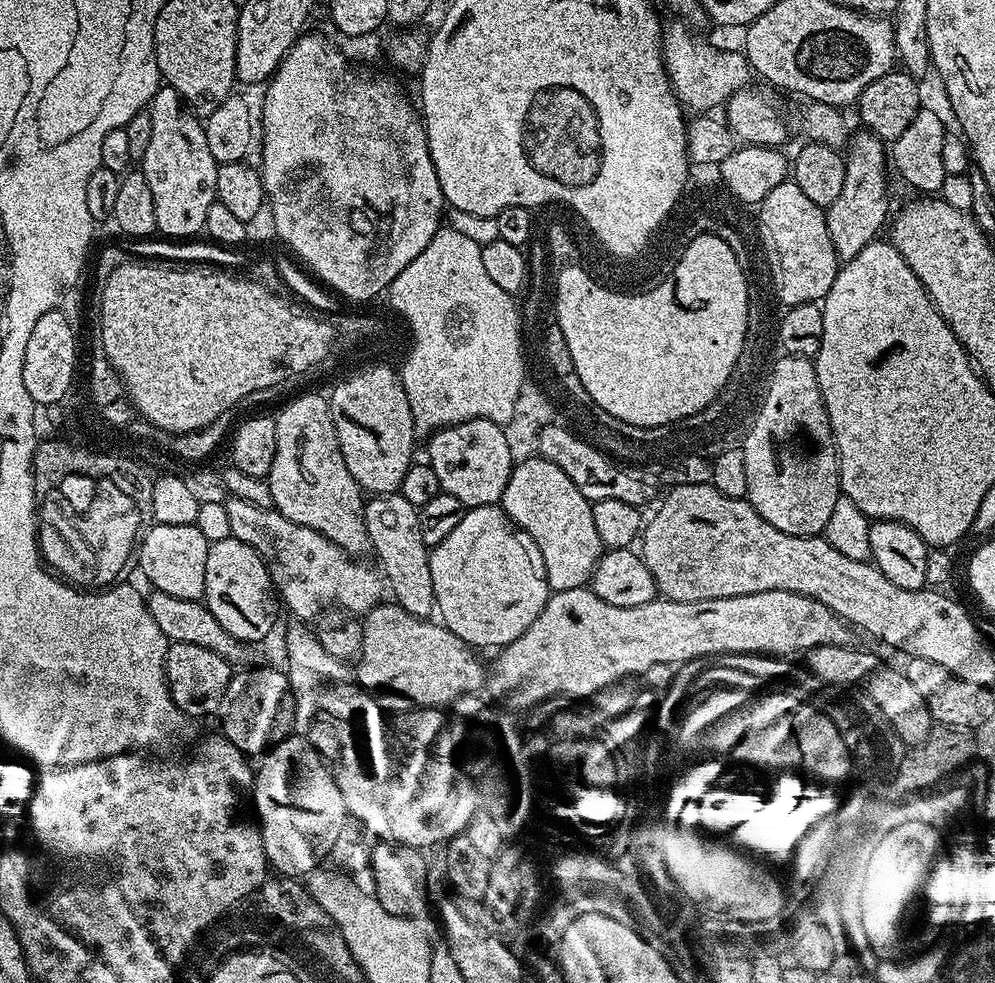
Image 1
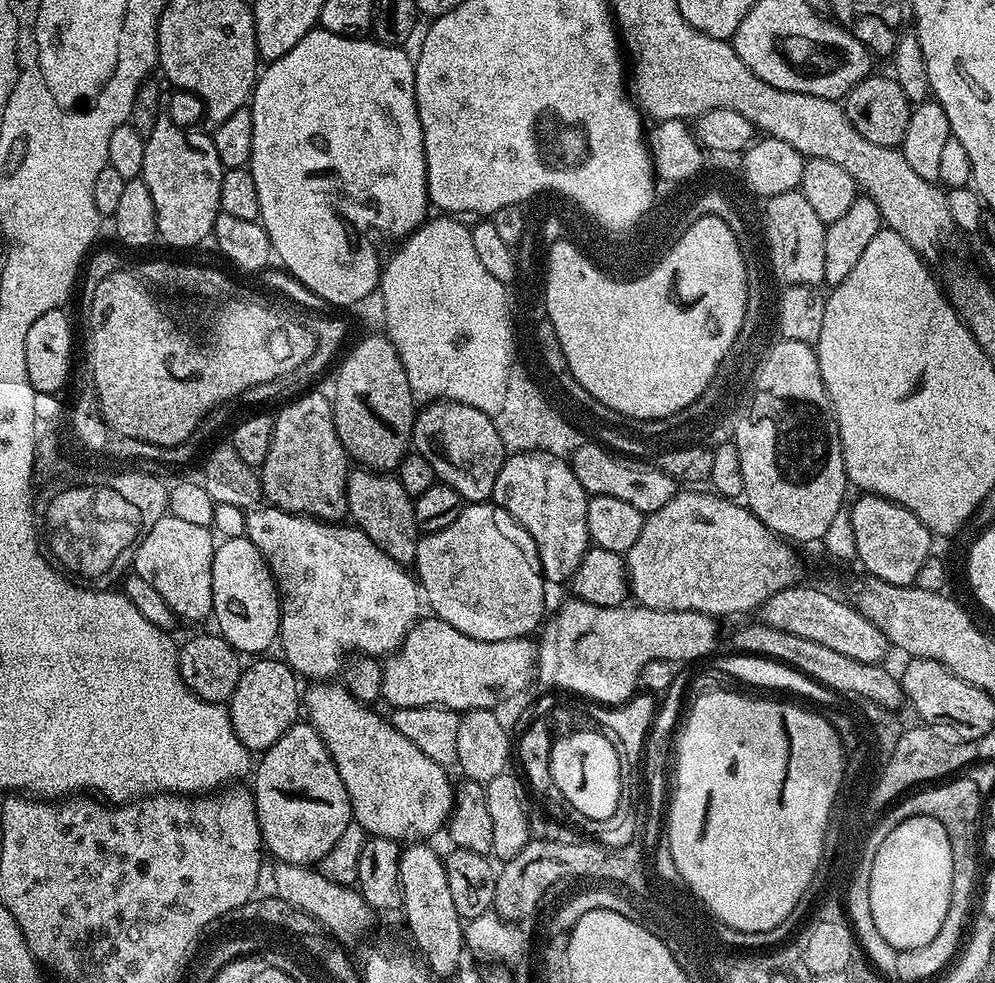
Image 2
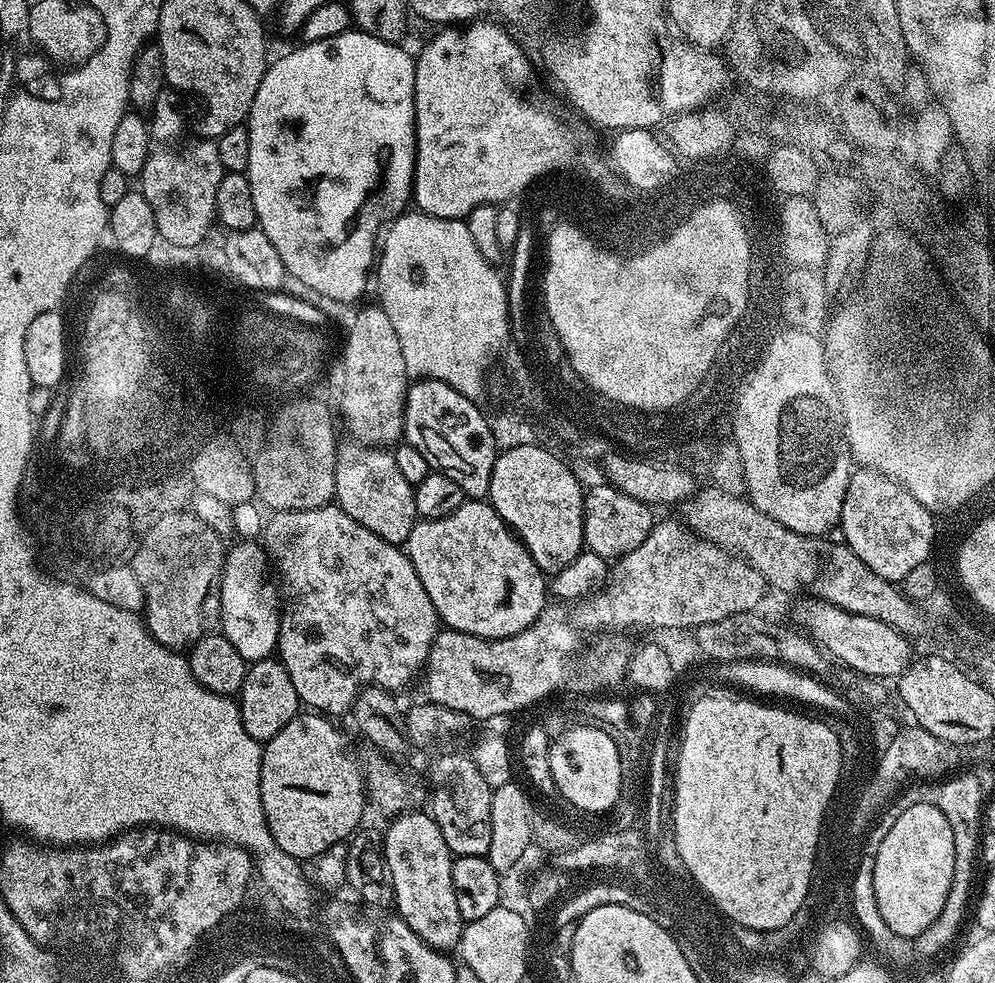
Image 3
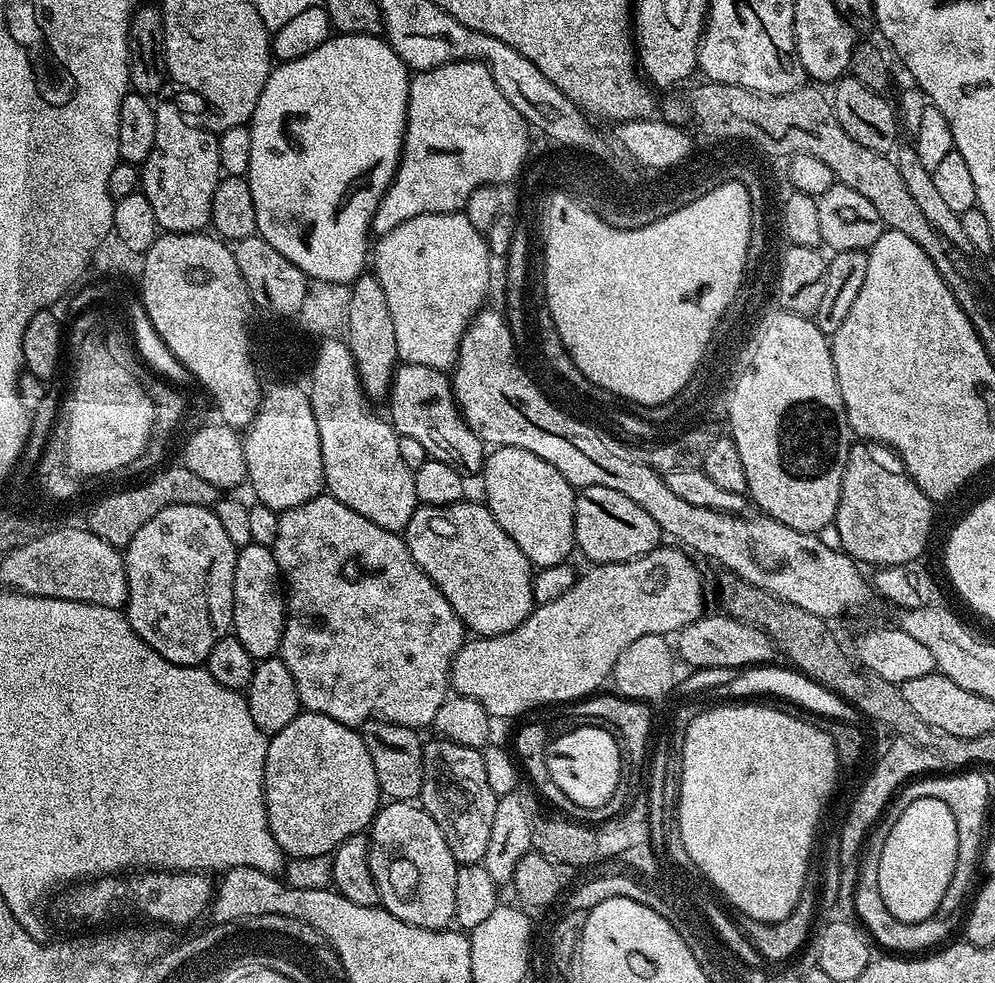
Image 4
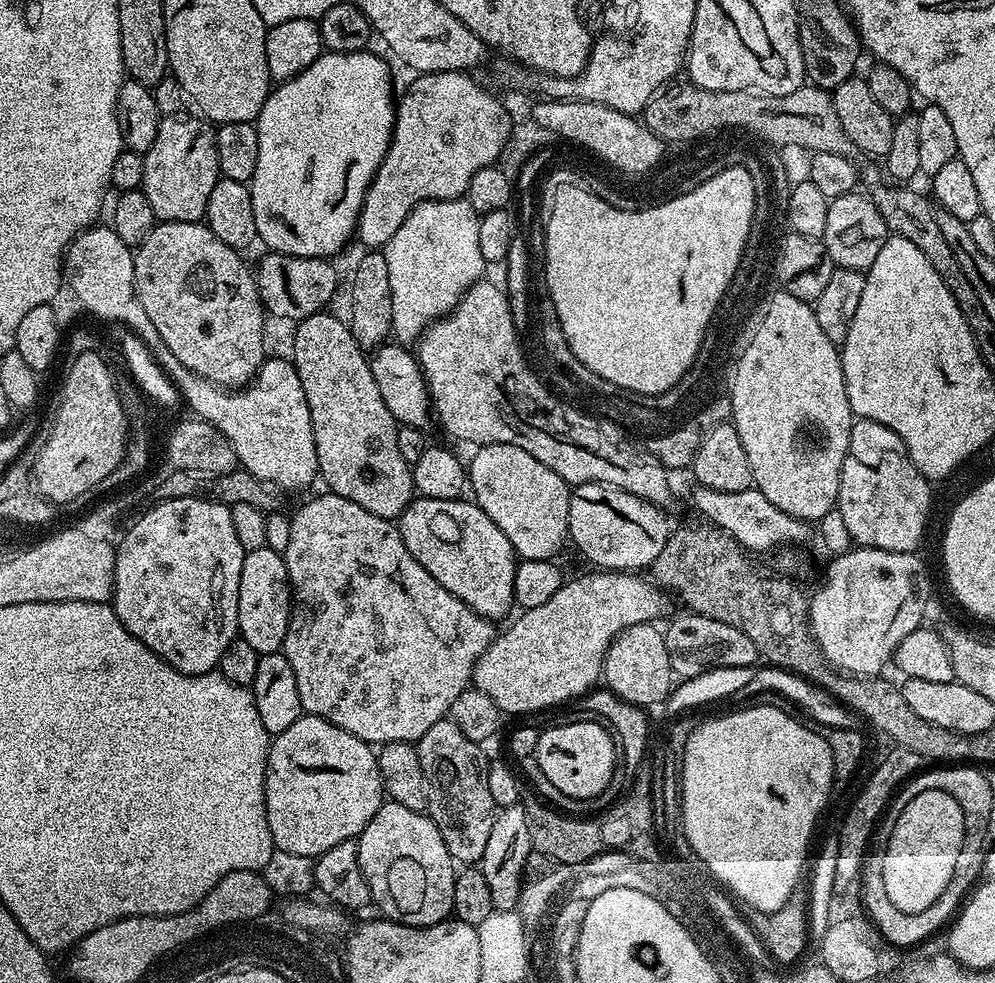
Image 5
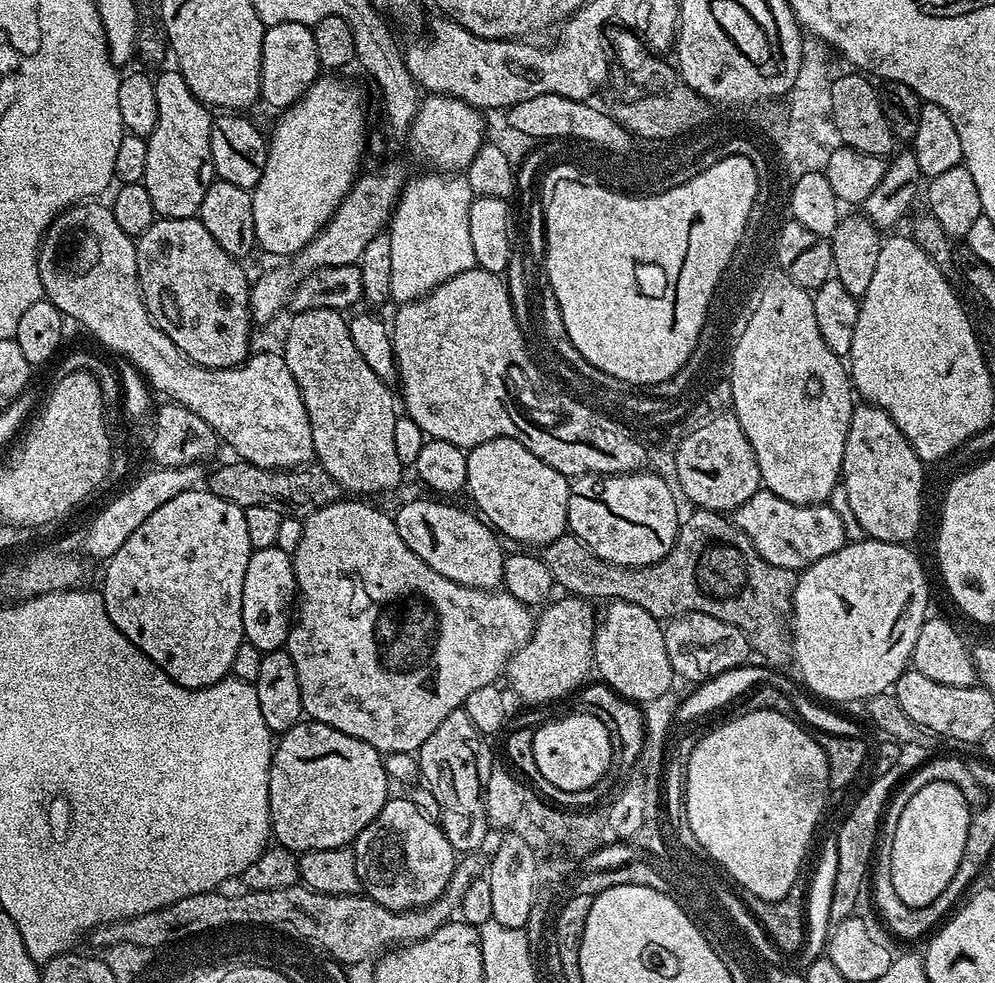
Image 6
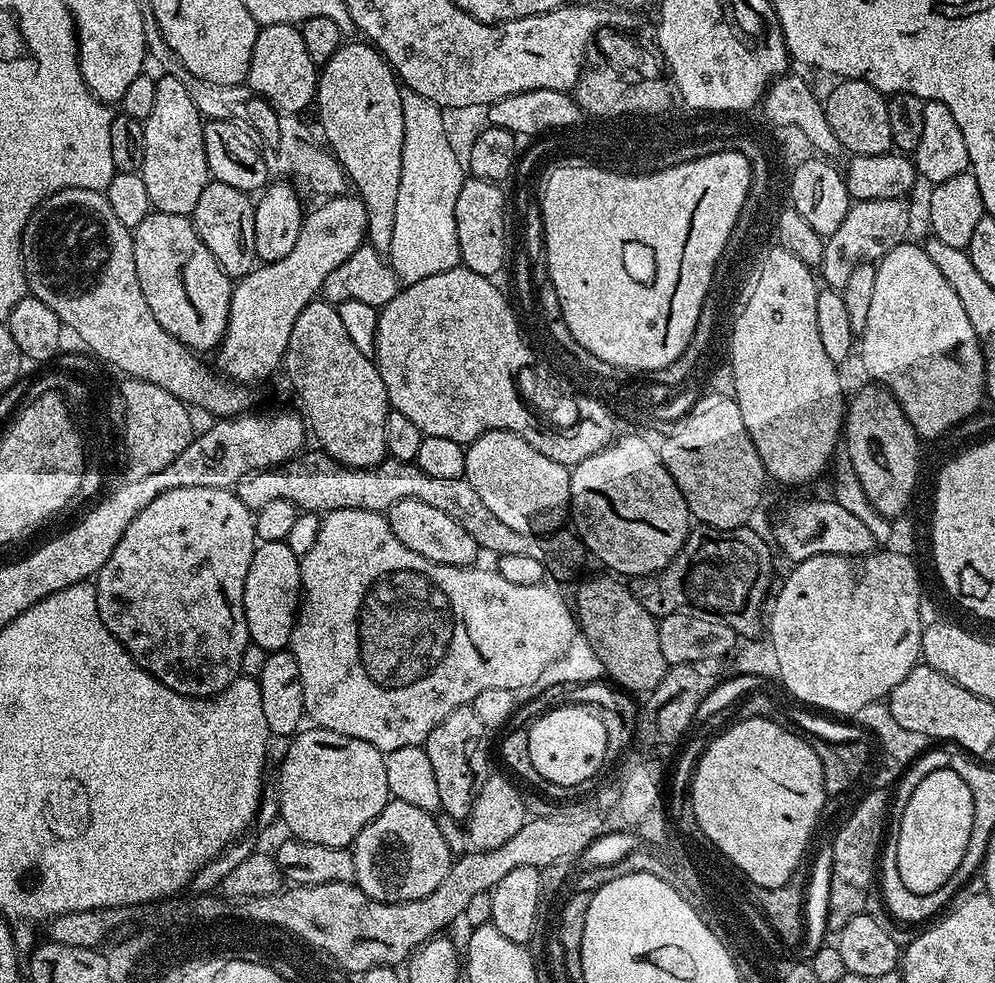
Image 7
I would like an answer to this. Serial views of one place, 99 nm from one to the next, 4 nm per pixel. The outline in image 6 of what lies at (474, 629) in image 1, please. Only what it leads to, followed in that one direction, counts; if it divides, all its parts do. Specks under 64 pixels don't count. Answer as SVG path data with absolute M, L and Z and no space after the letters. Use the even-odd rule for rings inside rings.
M417 498L401 503L400 509L394 512L396 529L398 534L402 534L402 542L406 542L406 546L410 546L410 550L414 550L414 554L418 554L418 558L422 558L426 566L430 566L430 570L438 570L438 574L442 574L442 578L450 578L450 582L458 582L471 588L499 589L504 583L502 570L506 552L505 549L500 549L501 541L497 533L475 511L472 513L464 508L455 508L454 505L448 504L452 502L441 502L436 498L428 499L432 500Z

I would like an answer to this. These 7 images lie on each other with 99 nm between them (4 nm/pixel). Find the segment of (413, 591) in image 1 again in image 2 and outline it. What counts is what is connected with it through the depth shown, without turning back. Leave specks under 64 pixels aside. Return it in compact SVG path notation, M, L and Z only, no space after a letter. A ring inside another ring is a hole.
M363 466L353 467L348 473L346 498L348 499L348 516L354 521L355 527L365 532L382 551L390 554L390 558L394 558L394 562L405 566L415 565L421 533L416 527L414 506L412 505L413 497L408 496L406 490L402 490L402 482L395 475L387 472L374 472L371 468Z

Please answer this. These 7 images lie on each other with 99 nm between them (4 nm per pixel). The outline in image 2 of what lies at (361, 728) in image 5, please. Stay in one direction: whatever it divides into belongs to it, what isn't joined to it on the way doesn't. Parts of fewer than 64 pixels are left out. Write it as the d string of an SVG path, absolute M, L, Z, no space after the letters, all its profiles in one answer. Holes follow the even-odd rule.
M257 506L248 512L246 518L246 530L244 535L266 558L270 566L272 576L276 579L276 591L280 594L280 634L278 637L278 648L281 648L284 663L291 666L297 677L308 679L308 682L328 682L341 675L344 662L349 654L360 653L375 658L387 658L398 651L404 645L406 634L421 619L420 604L422 608L422 592L418 587L418 581L405 565L394 562L390 554L386 554L378 547L368 535L360 528L348 522L325 522L314 516L306 516L298 512L287 512L275 506Z

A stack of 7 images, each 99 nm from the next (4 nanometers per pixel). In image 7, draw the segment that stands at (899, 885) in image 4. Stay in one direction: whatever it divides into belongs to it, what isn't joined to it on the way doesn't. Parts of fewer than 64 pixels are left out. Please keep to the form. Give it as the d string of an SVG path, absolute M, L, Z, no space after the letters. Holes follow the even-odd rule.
M949 766L942 770L934 770L934 774L926 774L922 782L918 782L918 790L910 797L906 810L898 818L900 829L894 832L898 842L898 874L902 880L907 880L906 886L914 894L923 896L936 884L945 884L948 877L955 876L958 871L958 862L963 860L972 842L972 823L976 807L972 797L972 785L955 772L955 767Z

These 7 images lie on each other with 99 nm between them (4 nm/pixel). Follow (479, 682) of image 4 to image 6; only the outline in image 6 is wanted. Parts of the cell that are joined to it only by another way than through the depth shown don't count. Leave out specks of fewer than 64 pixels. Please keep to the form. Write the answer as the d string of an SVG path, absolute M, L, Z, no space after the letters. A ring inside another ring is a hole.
M565 595L564 600L557 599L549 603L543 609L544 612L535 617L532 636L527 644L517 650L508 659L506 669L506 680L512 683L512 688L525 700L528 706L545 706L551 700L560 700L563 696L568 696L577 691L589 679L588 668L593 667L593 644L595 642L595 632L598 623L598 612L592 609L593 605L589 601L578 597Z

